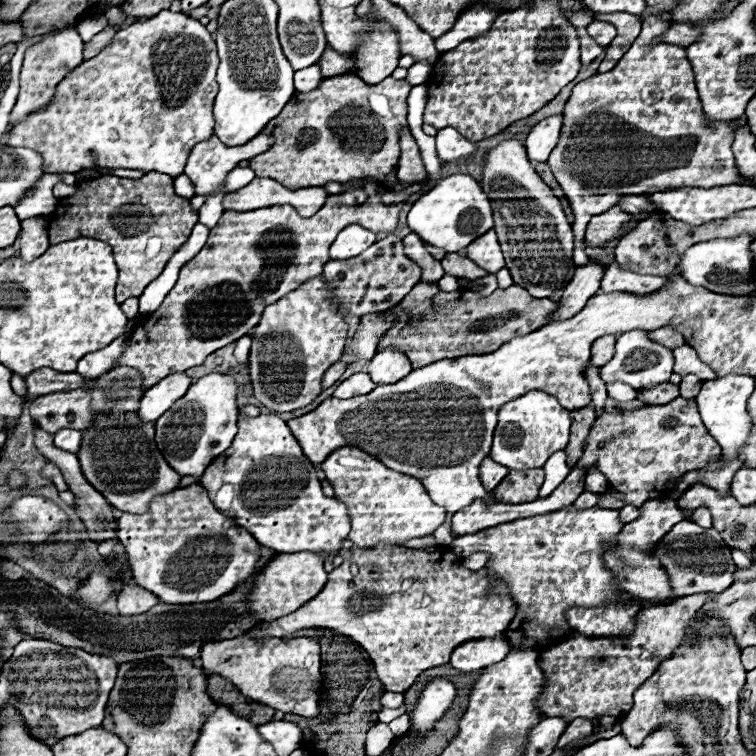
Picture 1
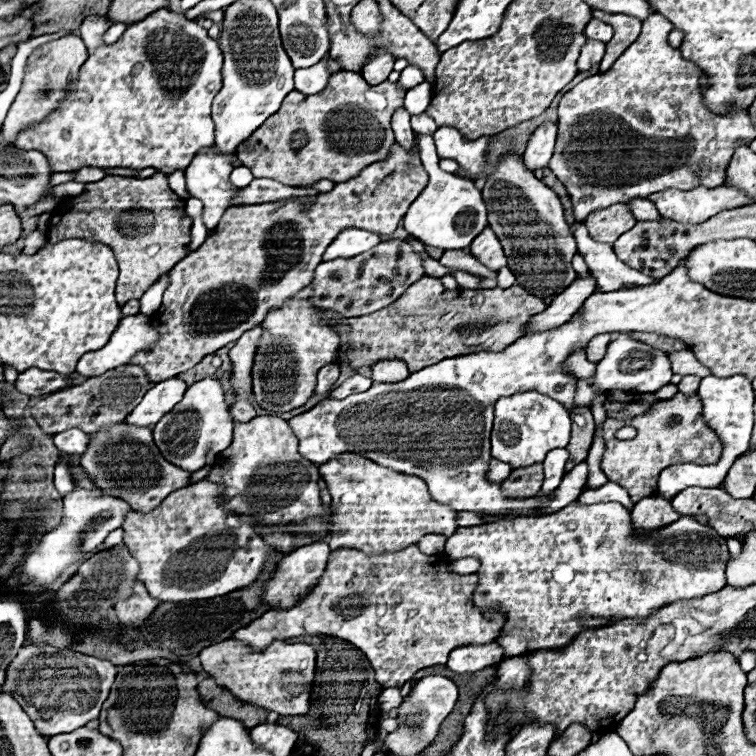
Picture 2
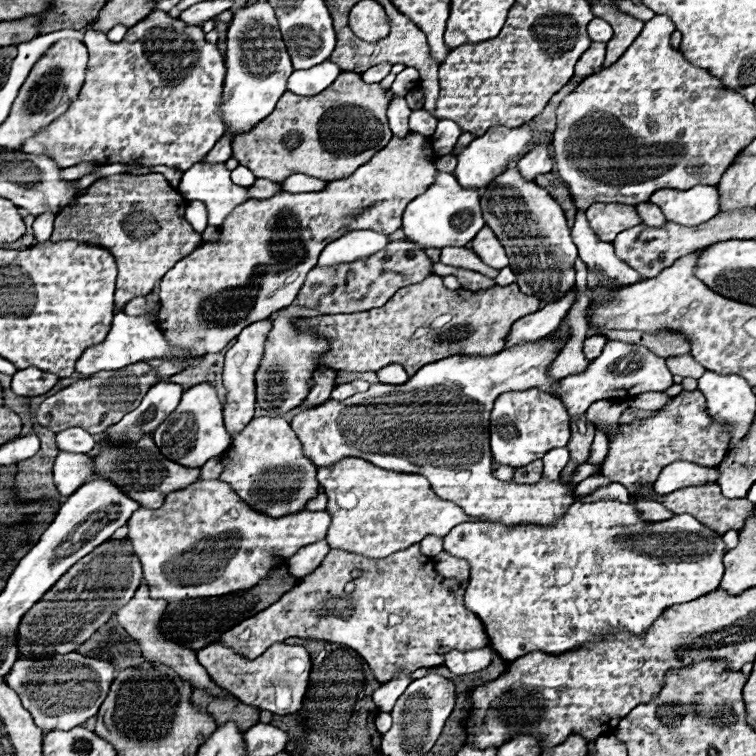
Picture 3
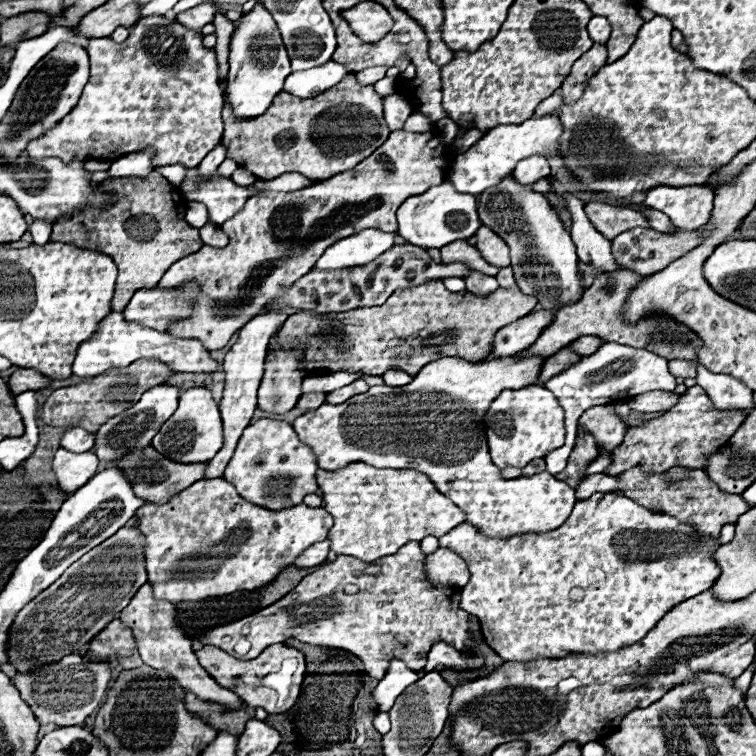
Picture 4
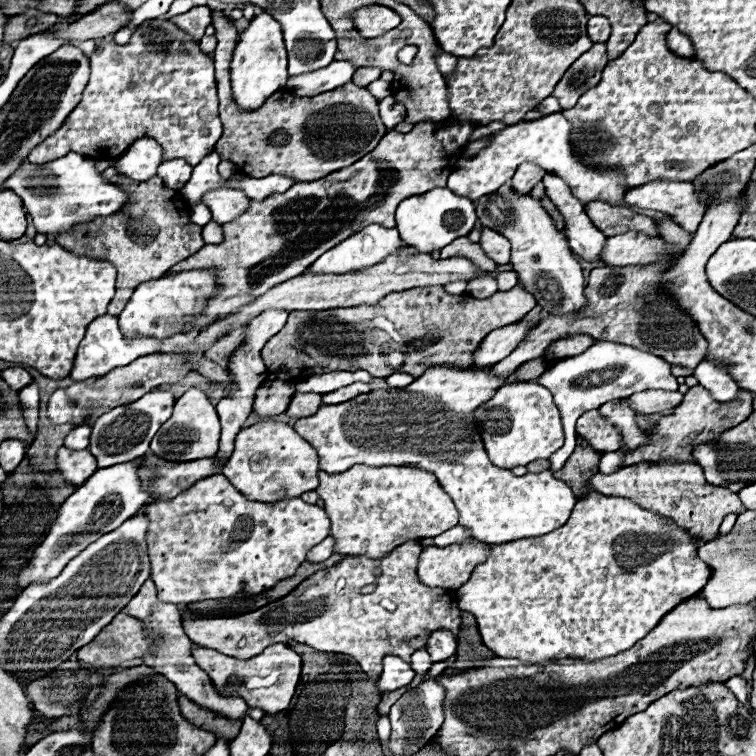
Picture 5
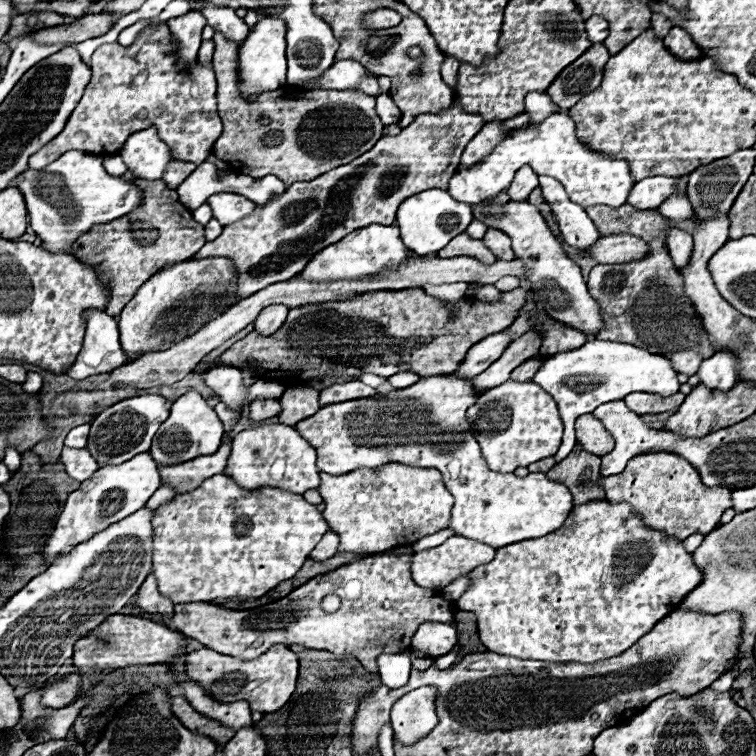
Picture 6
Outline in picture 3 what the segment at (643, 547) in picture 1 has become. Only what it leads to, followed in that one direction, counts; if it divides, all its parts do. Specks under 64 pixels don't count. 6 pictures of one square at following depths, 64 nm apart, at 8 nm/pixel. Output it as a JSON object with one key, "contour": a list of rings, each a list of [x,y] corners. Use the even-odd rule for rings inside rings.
{"contour":[[[644,500],[644,502],[638,502],[638,512],[642,512],[644,520],[664,520],[664,518],[670,518],[672,512],[668,512],[660,502],[654,502],[654,500]]]}

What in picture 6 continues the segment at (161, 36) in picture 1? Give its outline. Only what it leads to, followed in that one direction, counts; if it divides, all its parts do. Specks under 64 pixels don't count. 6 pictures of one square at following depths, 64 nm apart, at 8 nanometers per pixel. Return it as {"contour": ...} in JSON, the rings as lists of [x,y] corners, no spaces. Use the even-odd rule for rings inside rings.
{"contour":[[[166,24],[144,30],[132,46],[100,46],[92,56],[92,80],[82,100],[60,136],[40,148],[40,152],[30,158],[28,168],[44,168],[72,148],[96,152],[100,156],[116,154],[132,132],[148,128],[148,124],[158,126],[160,138],[172,148],[174,156],[202,164],[210,154],[212,140],[222,132],[222,120],[216,112],[214,72],[212,66],[200,64],[194,64],[188,72],[180,72],[172,60],[172,48],[174,44]]]}

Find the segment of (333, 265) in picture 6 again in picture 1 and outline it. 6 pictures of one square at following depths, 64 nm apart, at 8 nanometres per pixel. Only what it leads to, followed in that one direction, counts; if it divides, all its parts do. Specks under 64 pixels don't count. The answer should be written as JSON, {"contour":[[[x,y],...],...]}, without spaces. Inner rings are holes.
{"contour":[[[346,226],[338,238],[334,240],[334,244],[330,246],[330,258],[332,260],[344,260],[344,258],[352,258],[358,256],[360,252],[364,252],[366,248],[370,248],[376,242],[376,234],[360,228],[360,226]]]}

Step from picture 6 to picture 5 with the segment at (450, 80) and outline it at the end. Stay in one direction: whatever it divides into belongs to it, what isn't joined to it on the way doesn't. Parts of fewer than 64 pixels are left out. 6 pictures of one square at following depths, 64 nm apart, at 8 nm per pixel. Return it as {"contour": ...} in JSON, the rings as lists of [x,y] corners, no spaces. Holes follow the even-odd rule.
{"contour":[[[438,50],[438,68],[440,68],[442,76],[450,76],[456,68],[456,62],[458,62],[456,56],[448,56],[448,52]]]}

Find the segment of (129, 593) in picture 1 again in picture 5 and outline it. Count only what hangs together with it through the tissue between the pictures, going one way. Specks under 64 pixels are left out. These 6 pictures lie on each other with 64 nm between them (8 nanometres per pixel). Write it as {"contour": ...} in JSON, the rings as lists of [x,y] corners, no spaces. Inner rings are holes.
{"contour":[[[150,578],[144,582],[144,586],[140,588],[140,592],[128,602],[128,606],[122,612],[128,614],[128,616],[136,616],[138,620],[144,620],[148,624],[148,630],[152,630],[152,634],[162,634],[160,636],[160,652],[156,652],[156,656],[148,656],[148,660],[144,660],[146,666],[152,666],[160,674],[164,674],[170,682],[176,684],[176,688],[184,696],[188,696],[198,706],[202,706],[202,708],[206,708],[206,710],[210,710],[210,712],[214,712],[218,716],[224,716],[228,720],[242,720],[242,718],[246,718],[246,714],[248,714],[246,702],[240,700],[240,698],[224,698],[224,696],[220,696],[212,688],[206,672],[202,672],[200,668],[196,668],[196,664],[192,660],[192,654],[190,654],[192,642],[184,634],[184,630],[182,630],[178,606],[176,604],[166,604],[166,602],[158,600],[156,586],[154,586],[154,582]]]}

